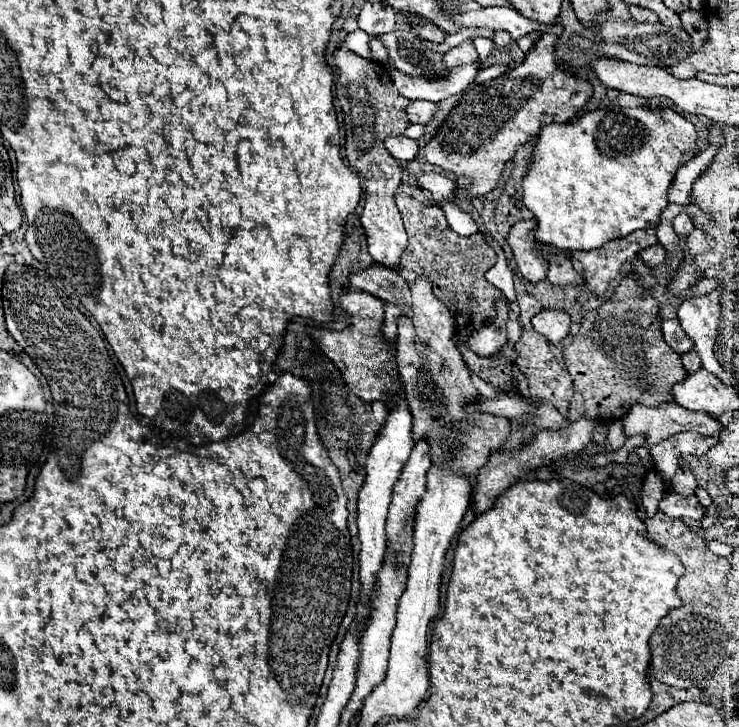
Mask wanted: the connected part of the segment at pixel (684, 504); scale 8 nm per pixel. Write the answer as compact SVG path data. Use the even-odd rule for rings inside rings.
M666 493L658 505L658 509L662 513L666 513L668 517L676 517L676 519L694 519L694 521L702 521L704 517L704 507L698 503L696 495L684 497L678 493Z

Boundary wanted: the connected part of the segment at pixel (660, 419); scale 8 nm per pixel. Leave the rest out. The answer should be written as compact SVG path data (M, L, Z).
M664 403L660 407L644 407L644 405L632 405L630 411L626 413L626 417L622 417L624 423L624 435L632 437L632 435L644 435L646 437L646 447L652 447L660 441L664 441L670 435L676 435L680 431L694 431L700 435L718 435L720 433L720 421L710 417L708 413L702 411L690 411L684 409L676 403Z

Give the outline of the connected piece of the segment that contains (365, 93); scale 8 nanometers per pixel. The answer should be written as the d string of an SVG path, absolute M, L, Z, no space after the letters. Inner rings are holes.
M338 49L334 53L336 67L340 71L336 83L336 97L344 111L344 127L346 127L346 159L356 173L366 181L364 183L364 209L362 209L362 225L368 237L368 251L376 263L398 269L400 253L406 245L406 233L402 225L402 217L394 203L394 195L402 183L404 169L400 163L386 151L384 139L394 135L404 135L410 125L406 107L410 99L400 97L392 79L384 65L376 61L364 61L356 57L356 53L348 49Z

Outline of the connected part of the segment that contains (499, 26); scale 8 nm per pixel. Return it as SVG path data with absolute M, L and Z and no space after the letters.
M488 7L478 11L456 11L450 15L460 27L486 27L492 31L508 31L512 39L520 39L536 29L540 23L526 19L512 7Z

